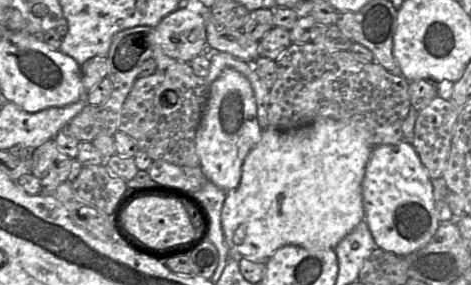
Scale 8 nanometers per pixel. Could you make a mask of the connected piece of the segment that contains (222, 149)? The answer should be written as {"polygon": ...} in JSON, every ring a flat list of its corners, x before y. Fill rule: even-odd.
{"polygon":[[234,69,223,70,209,85,195,138,199,164,207,180,226,192,237,188,244,160,260,141,262,131,258,124,255,97,249,81]]}

